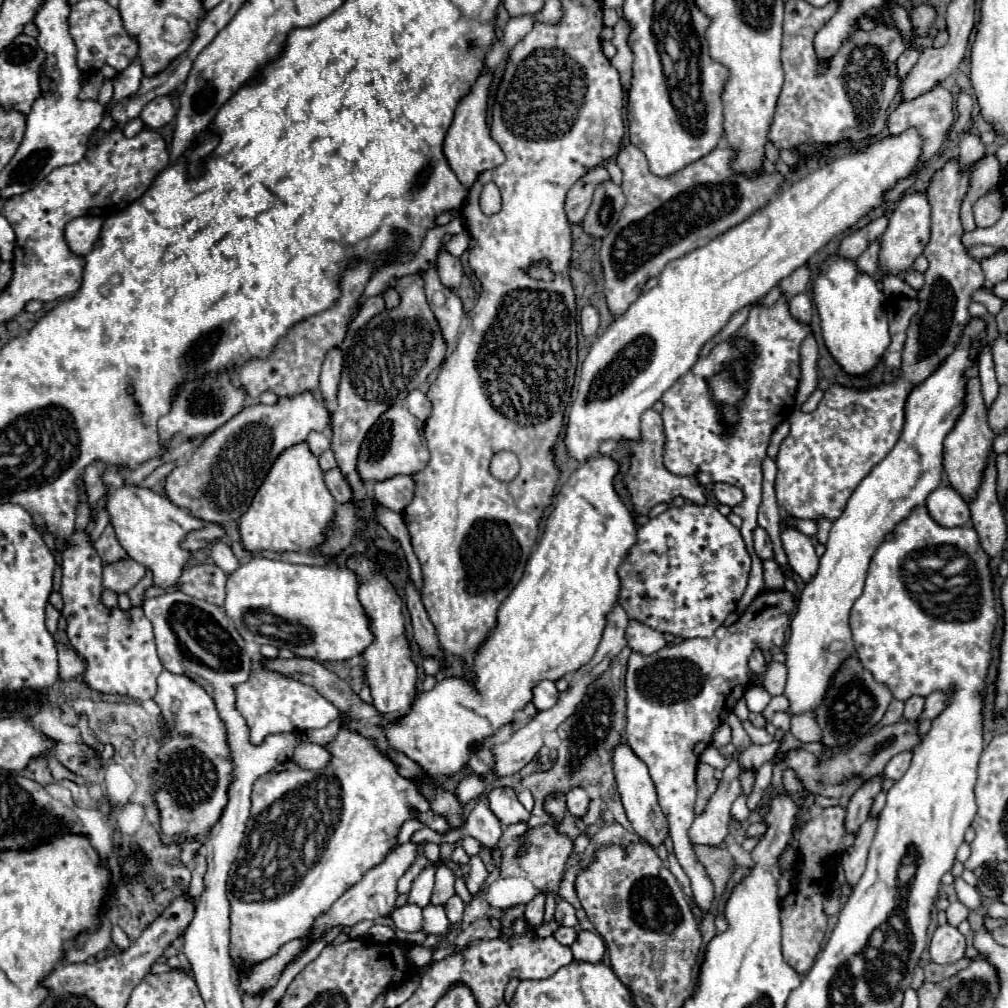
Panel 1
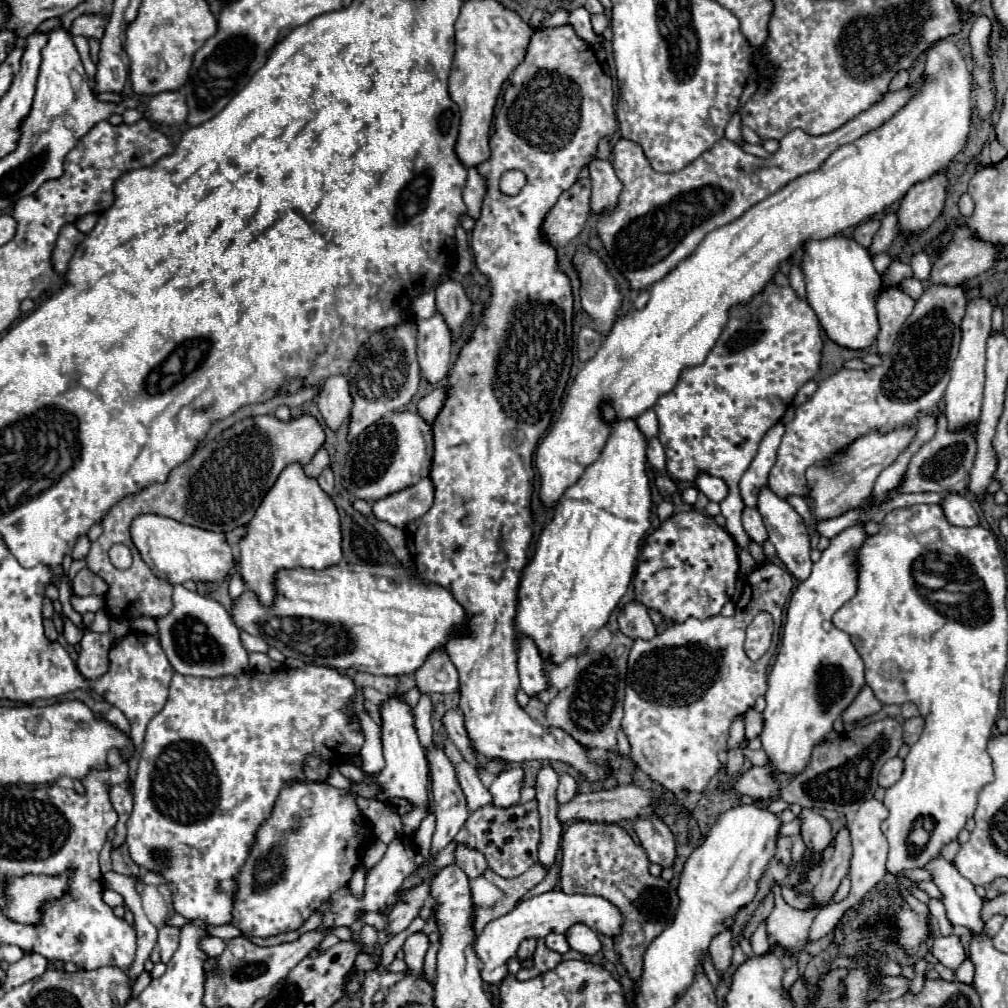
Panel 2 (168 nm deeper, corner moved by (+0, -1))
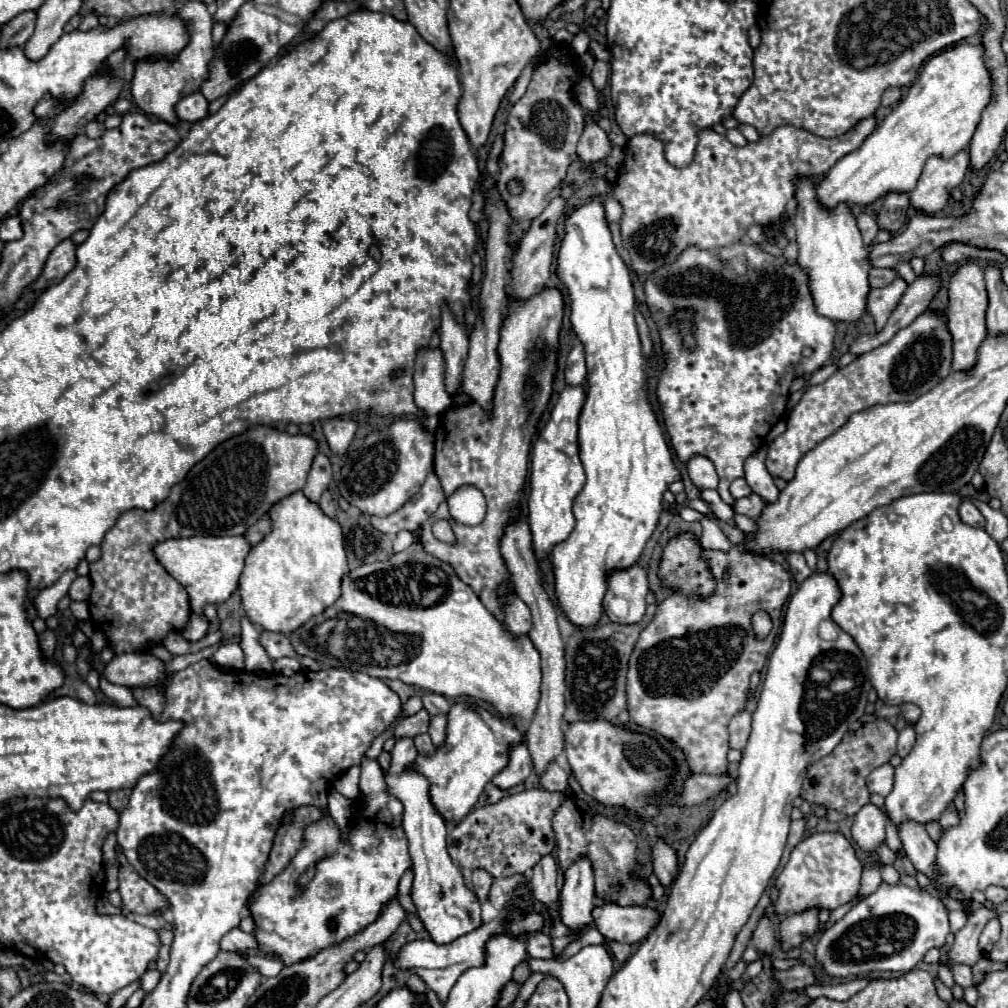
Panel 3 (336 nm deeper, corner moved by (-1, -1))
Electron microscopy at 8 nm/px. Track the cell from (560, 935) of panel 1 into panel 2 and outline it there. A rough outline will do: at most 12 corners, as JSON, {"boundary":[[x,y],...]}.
{"boundary":[[551,933],[545,937],[545,945],[561,955],[569,951],[563,935]]}

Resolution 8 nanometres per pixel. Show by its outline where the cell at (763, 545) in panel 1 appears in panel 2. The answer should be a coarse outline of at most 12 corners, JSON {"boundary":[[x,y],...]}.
{"boundary":[[755,507],[743,509],[743,527],[757,543],[767,539],[763,519]]}

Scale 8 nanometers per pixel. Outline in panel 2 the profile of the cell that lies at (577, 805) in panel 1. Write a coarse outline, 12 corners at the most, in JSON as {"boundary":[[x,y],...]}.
{"boundary":[[561,773],[557,801],[571,801],[577,793],[575,779]]}

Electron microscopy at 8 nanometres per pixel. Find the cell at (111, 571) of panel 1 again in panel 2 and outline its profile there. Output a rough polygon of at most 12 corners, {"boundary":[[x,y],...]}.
{"boundary":[[81,569],[71,583],[73,595],[103,597],[107,583],[89,569]]}

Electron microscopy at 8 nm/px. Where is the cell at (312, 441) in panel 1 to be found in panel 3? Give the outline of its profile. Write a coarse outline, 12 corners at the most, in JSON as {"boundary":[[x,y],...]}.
{"boundary":[[318,453],[302,489],[310,501],[318,501],[332,479],[332,467]]}

